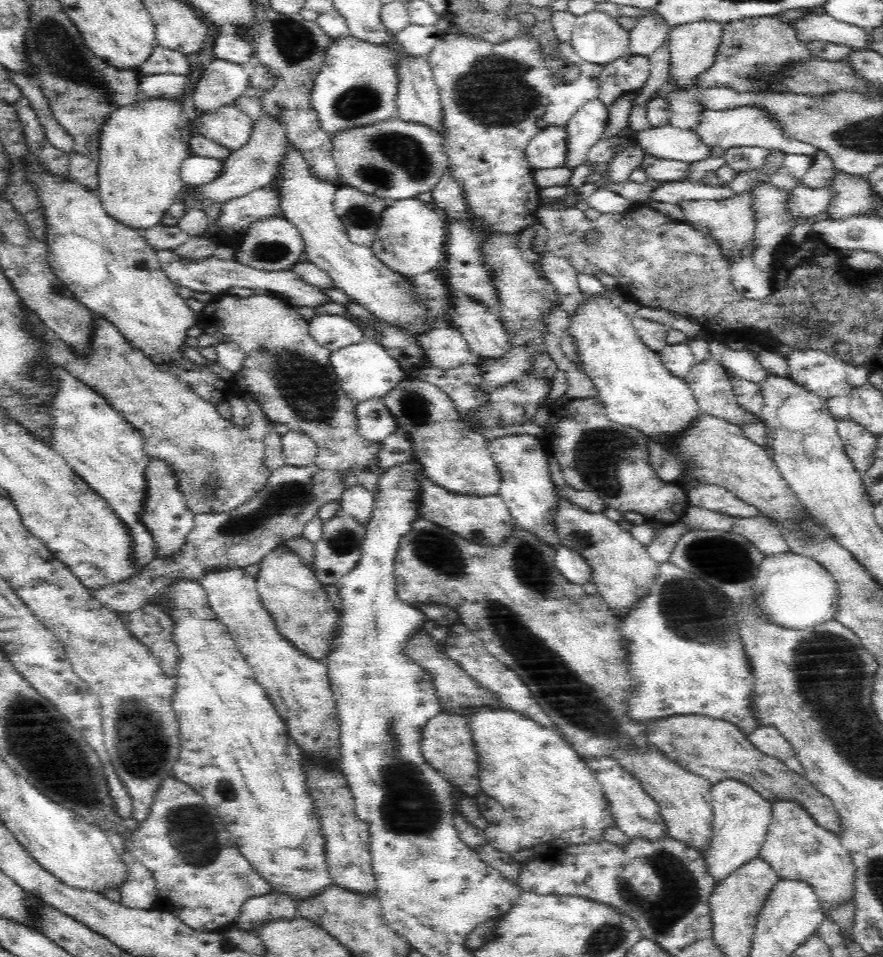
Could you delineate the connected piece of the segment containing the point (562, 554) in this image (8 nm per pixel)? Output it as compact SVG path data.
M562 546L560 550L556 550L555 565L570 582L583 585L592 581L592 565L588 563L588 559L580 551Z

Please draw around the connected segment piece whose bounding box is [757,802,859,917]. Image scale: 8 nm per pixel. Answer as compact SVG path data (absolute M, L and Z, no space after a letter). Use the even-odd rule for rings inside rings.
M793 802L773 803L774 822L768 828L768 838L757 856L765 862L780 881L803 882L817 896L825 917L842 906L855 902L858 894L858 867L852 853L840 842L839 835L822 828L801 807Z

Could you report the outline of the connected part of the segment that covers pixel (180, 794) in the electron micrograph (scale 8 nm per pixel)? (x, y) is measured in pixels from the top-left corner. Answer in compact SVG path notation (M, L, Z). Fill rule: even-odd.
M173 776L166 778L160 786L158 798L156 798L156 802L152 804L148 818L140 821L140 827L137 830L132 832L125 831L123 833L126 852L129 853L129 856L136 862L148 867L156 879L157 888L159 890L159 900L156 902L154 908L156 910L161 910L162 912L169 912L172 916L175 916L186 926L189 926L194 930L204 932L227 931L228 929L233 928L236 925L236 922L239 921L240 916L243 914L244 906L247 905L249 900L270 894L269 886L255 873L255 870L251 868L248 860L246 860L246 858L242 856L242 853L237 849L235 843L232 841L230 832L222 825L216 811L211 806L208 806L206 801L191 786L188 786L185 782L180 782Z

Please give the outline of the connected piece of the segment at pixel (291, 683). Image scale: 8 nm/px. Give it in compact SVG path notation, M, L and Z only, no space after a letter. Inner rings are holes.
M242 569L222 570L222 572L207 574L200 585L205 590L205 598L212 613L216 615L216 619L235 641L237 648L251 667L256 683L262 686L275 706L277 713L284 719L288 727L288 734L300 748L304 761L308 765L317 766L317 768L323 770L324 773L331 774L331 776L334 776L335 773L343 773L338 703L336 697L334 697L334 689L332 689L327 664L306 657L305 654L294 649L278 633L272 616L268 613L260 598L256 576L254 577Z

